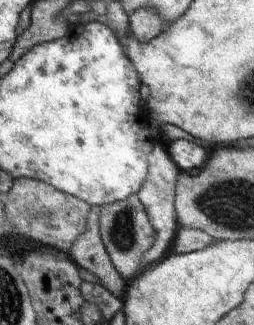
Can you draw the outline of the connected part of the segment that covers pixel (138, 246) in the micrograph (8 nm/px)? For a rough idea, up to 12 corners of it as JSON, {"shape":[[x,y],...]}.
{"shape":[[136,194],[98,210],[116,274],[144,270],[156,232]]}

